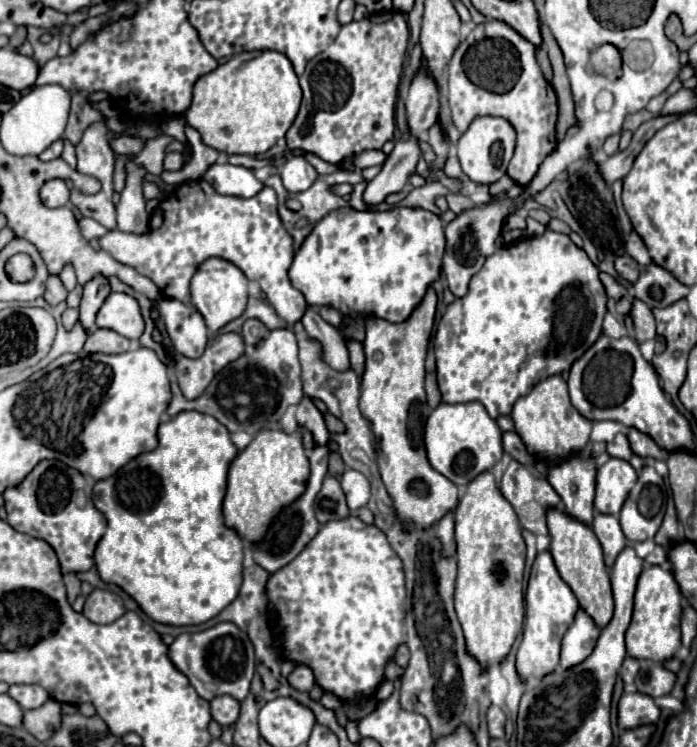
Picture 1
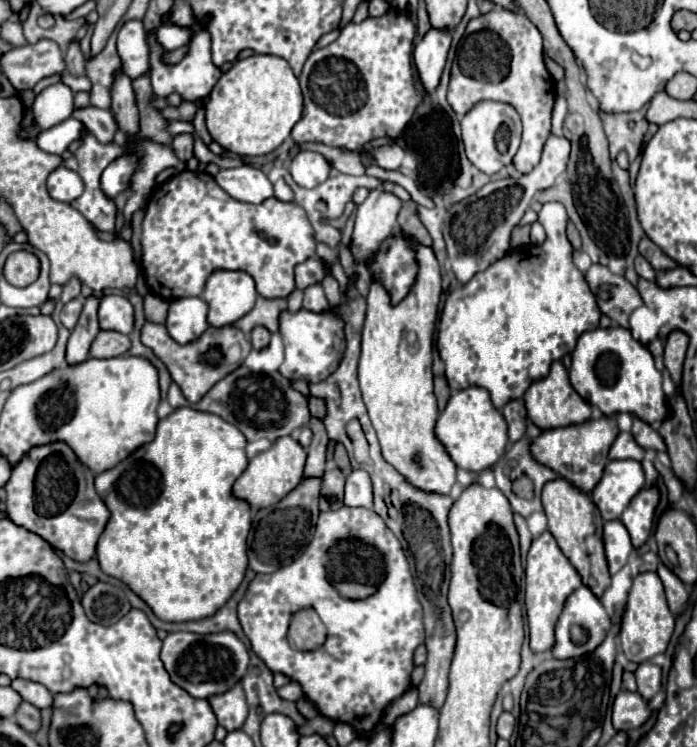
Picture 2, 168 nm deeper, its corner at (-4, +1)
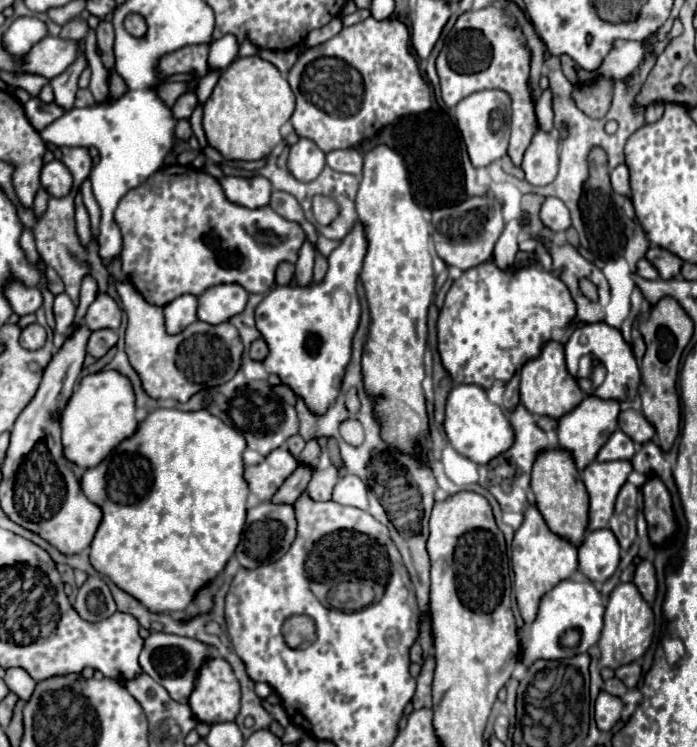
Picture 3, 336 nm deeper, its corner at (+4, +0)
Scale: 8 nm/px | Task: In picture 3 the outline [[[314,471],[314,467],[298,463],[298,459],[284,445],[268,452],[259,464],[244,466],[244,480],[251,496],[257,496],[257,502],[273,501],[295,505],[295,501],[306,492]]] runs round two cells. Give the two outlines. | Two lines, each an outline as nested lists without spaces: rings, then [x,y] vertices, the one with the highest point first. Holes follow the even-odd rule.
[[[286,445],[268,452],[259,464],[244,466],[244,480],[257,502],[272,501],[283,482],[296,470],[298,459]]]
[[[298,463],[296,470],[279,487],[272,501],[295,505],[295,501],[303,495],[303,492],[306,492],[314,471],[314,467],[305,463]]]

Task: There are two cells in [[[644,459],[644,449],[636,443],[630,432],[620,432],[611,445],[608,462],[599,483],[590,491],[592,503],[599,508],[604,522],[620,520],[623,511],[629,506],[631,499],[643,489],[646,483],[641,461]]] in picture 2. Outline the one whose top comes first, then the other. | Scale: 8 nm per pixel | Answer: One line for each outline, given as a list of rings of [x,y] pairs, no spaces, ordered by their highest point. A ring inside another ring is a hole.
[[[620,432],[611,445],[608,453],[608,460],[634,459],[642,461],[644,459],[644,449],[636,443],[630,432]]]
[[[634,459],[608,460],[599,483],[590,491],[604,522],[620,520],[631,499],[645,486],[643,470]]]

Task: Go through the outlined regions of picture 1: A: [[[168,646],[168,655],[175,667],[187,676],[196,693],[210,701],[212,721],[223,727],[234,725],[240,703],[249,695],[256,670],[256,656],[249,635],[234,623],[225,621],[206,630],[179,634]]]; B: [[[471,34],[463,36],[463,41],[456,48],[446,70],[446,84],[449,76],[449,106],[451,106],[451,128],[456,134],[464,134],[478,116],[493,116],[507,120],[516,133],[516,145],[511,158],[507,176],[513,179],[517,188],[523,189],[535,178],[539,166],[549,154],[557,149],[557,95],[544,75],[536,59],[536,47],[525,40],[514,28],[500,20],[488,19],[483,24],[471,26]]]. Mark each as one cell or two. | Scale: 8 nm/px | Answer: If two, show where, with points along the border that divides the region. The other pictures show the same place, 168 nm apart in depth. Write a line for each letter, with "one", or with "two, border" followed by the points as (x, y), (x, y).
A: two, border (209, 700), (216, 695), (228, 694), (240, 702)
B: one

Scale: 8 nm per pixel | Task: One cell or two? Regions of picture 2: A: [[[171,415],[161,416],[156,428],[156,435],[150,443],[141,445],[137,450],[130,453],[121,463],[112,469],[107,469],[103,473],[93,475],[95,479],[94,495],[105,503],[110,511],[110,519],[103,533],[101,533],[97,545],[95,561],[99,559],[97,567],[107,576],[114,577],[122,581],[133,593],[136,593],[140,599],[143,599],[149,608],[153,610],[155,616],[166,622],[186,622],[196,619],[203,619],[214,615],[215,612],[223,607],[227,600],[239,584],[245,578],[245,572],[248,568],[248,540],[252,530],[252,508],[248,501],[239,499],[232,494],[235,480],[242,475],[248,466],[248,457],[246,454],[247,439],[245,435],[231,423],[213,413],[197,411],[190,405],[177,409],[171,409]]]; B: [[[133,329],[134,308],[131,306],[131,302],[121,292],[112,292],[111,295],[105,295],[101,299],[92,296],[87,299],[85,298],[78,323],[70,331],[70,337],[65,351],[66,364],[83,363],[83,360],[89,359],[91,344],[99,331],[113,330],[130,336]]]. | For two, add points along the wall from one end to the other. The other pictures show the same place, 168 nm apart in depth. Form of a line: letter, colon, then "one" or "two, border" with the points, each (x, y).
A: one
B: two, border (100, 299), (97, 307), (97, 319), (101, 330)

